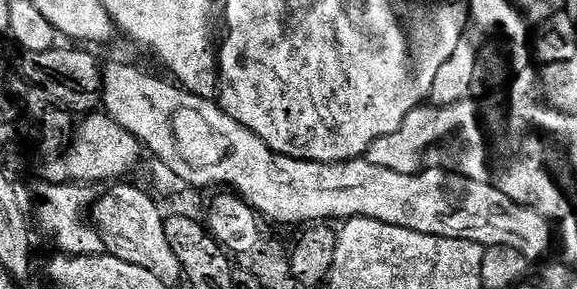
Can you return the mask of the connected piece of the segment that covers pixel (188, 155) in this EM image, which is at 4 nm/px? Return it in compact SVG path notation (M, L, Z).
M114 61L110 66L107 64L102 70L102 105L105 112L109 113L112 119L116 119L116 123L120 123L132 135L136 135L136 139L141 141L149 152L151 149L159 157L157 160L161 164L166 165L180 179L184 179L187 186L222 185L218 187L229 187L243 201L247 201L255 213L261 215L265 220L267 217L270 221L279 221L282 225L294 225L297 221L302 221L301 223L322 223L327 219L334 219L330 217L342 217L341 219L367 217L368 219L376 219L380 223L392 223L392 227L404 227L408 231L420 231L424 235L436 235L437 237L447 237L448 239L464 239L465 241L471 241L483 247L492 245L496 247L513 247L516 251L520 251L520 255L524 255L527 262L530 263L537 262L537 257L544 256L550 249L551 222L548 218L540 215L535 209L529 209L512 199L508 199L508 195L504 195L504 191L496 191L496 187L488 187L488 183L476 183L476 179L468 179L464 175L452 173L448 169L425 169L423 173L400 175L400 171L392 171L388 167L376 167L376 163L365 159L337 161L336 163L325 165L319 161L301 161L295 157L280 155L276 151L269 149L264 143L264 139L260 139L248 127L236 123L236 119L232 119L232 115L228 115L222 110L221 104L217 100L201 97L195 93L189 93L188 90L171 83L165 76L162 77L153 77L152 74L145 73L144 70L137 69L134 65L125 65L122 61Z

